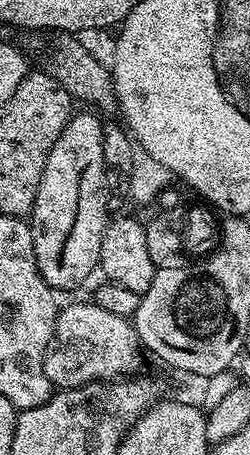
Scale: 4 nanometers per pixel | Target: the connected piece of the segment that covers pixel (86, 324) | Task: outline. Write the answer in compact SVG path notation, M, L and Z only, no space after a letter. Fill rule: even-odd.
M94 301L75 302L72 306L64 305L55 320L55 339L45 356L45 376L49 376L52 387L59 390L74 390L76 386L85 386L89 382L115 380L120 376L131 376L136 373L141 355L141 343L135 334L134 325L113 312L95 305Z

